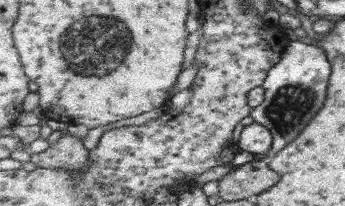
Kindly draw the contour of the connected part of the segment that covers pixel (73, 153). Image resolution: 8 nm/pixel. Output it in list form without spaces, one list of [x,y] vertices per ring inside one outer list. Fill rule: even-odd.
[[[65,134],[49,145],[44,152],[31,155],[31,161],[42,168],[63,168],[82,172],[89,167],[90,151],[74,134]]]

